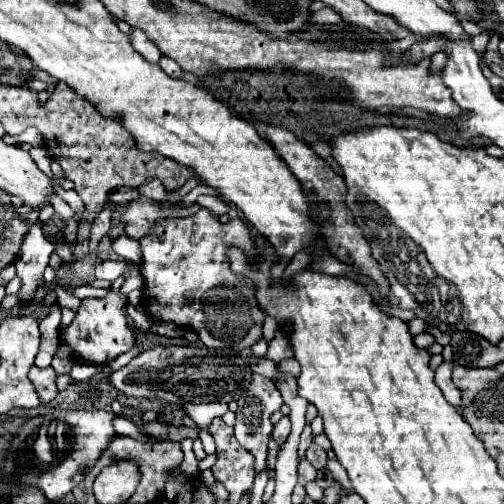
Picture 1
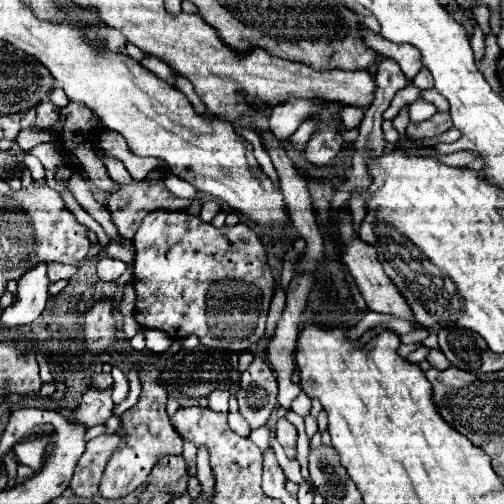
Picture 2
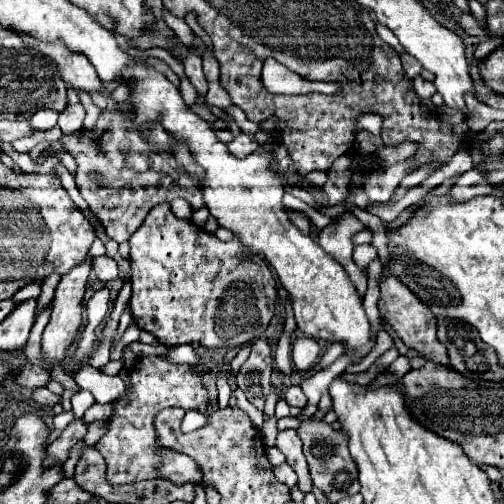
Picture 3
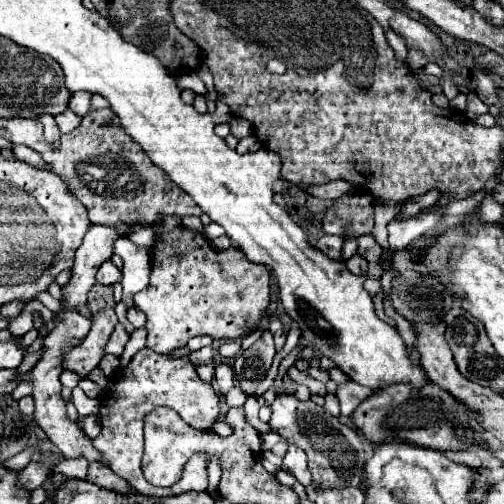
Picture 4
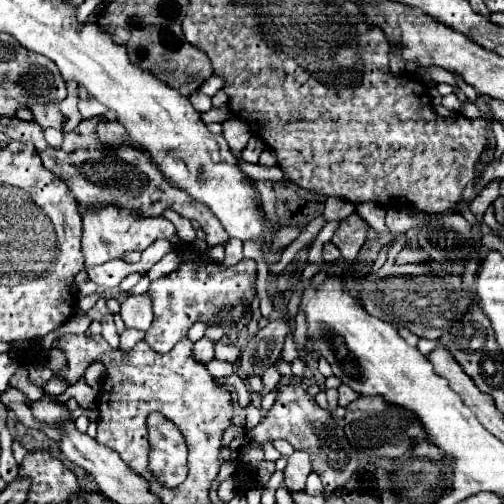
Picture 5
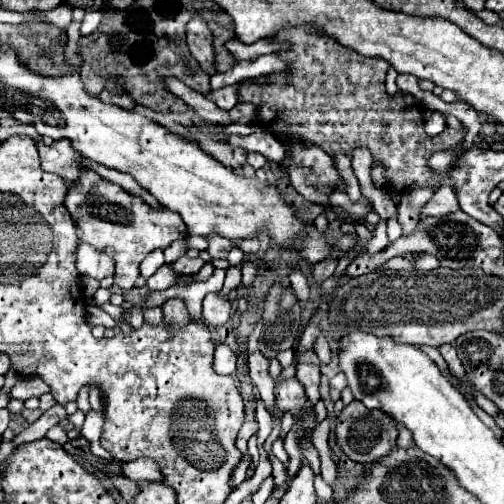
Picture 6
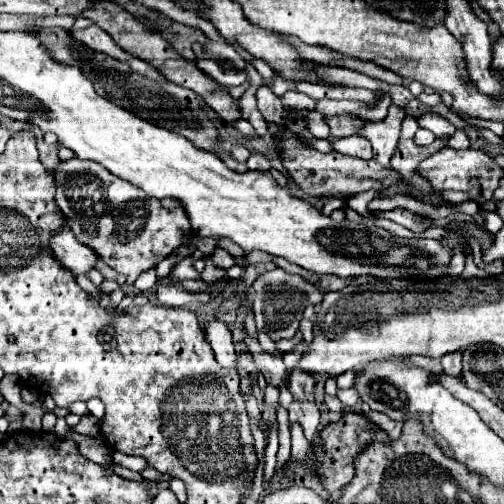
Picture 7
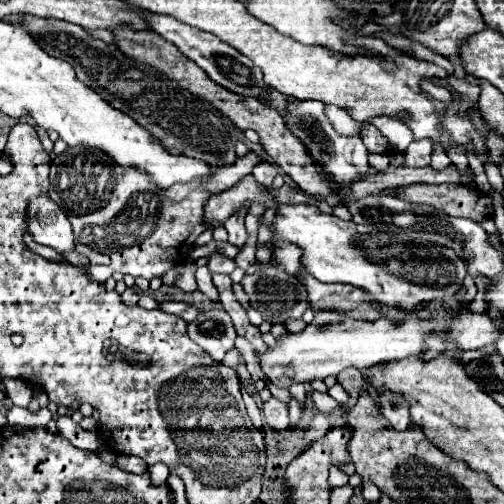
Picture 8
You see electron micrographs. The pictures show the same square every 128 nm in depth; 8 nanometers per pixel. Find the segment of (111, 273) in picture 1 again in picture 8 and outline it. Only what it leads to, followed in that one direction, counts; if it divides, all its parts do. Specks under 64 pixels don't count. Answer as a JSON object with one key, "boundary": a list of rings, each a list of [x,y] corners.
{"boundary":[[[40,196],[32,200],[32,204],[28,204],[28,230],[34,242],[50,246],[60,254],[76,250],[74,232],[68,216],[48,196]]]}

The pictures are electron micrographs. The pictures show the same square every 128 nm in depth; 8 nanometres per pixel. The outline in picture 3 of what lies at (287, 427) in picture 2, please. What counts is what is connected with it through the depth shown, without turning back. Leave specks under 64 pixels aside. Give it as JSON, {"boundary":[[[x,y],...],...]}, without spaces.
{"boundary":[[[288,428],[278,432],[276,438],[276,446],[282,450],[282,454],[286,456],[286,462],[294,468],[294,472],[298,474],[298,488],[302,492],[310,492],[312,490],[312,480],[308,474],[308,466],[306,466],[306,458],[302,454],[302,442],[298,438],[298,432]]]}

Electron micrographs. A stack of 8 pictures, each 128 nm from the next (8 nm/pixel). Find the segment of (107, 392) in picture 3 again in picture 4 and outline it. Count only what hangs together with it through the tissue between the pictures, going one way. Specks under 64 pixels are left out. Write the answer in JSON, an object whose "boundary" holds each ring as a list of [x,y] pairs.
{"boundary":[[[64,370],[64,372],[60,374],[60,382],[62,382],[62,386],[66,386],[66,388],[74,388],[74,386],[78,386],[82,380],[86,380],[86,378],[82,378],[80,374],[76,374],[76,372],[72,372],[72,370]]]}

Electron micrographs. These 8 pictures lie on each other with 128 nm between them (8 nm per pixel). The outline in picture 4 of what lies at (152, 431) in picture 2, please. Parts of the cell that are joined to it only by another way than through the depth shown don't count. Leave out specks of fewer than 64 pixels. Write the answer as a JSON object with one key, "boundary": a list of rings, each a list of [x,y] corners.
{"boundary":[[[150,348],[140,350],[126,368],[122,368],[114,376],[112,384],[112,397],[105,399],[99,411],[101,432],[92,440],[94,448],[100,450],[102,462],[120,478],[128,480],[130,486],[140,494],[152,497],[166,497],[170,495],[184,494],[190,490],[206,490],[208,478],[206,478],[206,466],[208,456],[202,452],[194,454],[188,464],[182,470],[182,478],[171,487],[156,487],[150,484],[142,476],[140,460],[144,450],[144,436],[142,436],[142,422],[152,408],[168,406],[176,412],[188,412],[188,416],[200,416],[200,420],[208,420],[208,430],[212,422],[218,416],[218,394],[214,388],[200,380],[196,368],[188,360],[188,356],[182,358],[170,358],[166,354],[156,354]]]}

